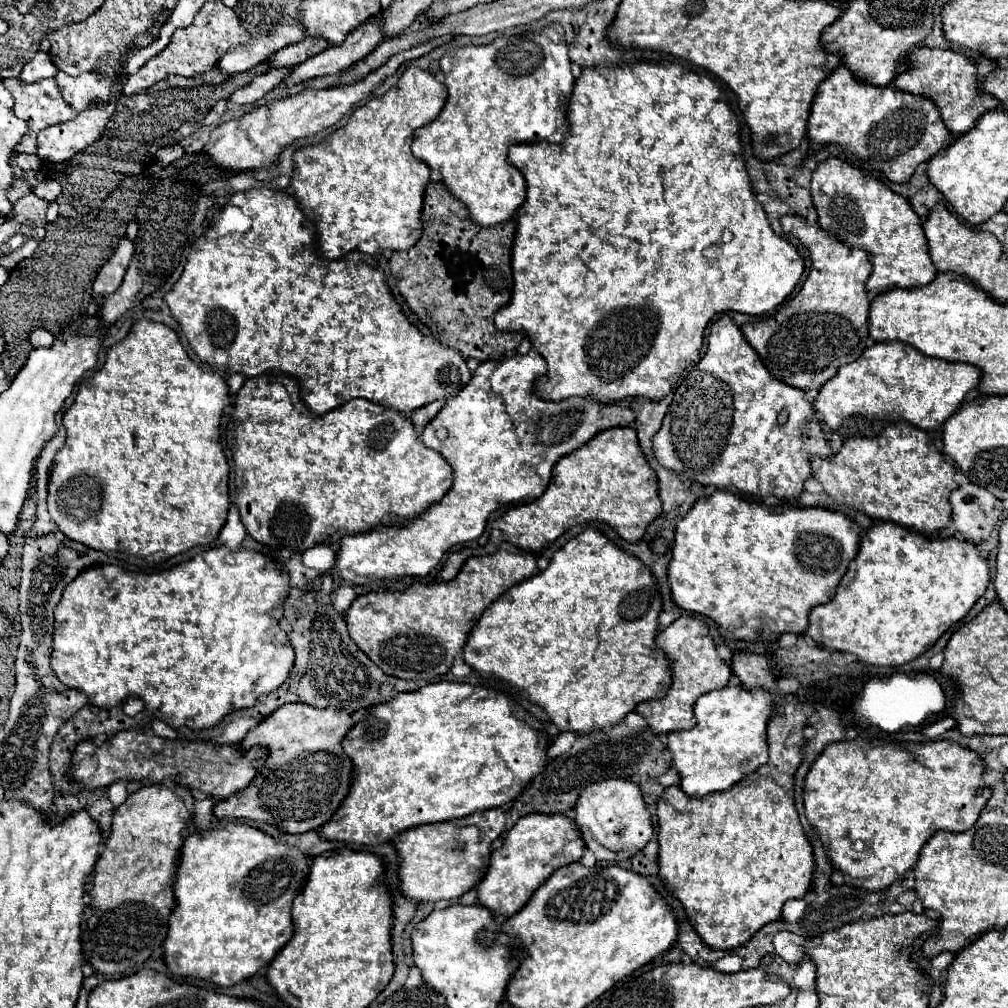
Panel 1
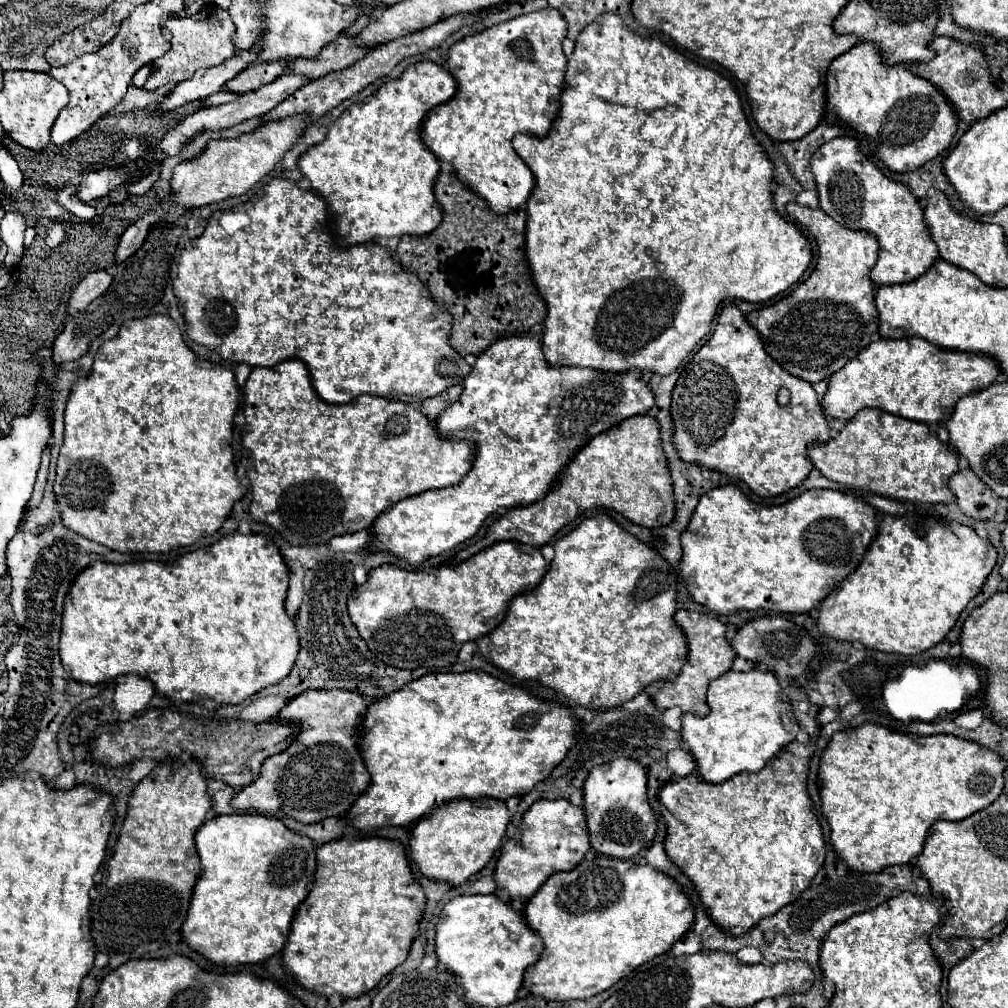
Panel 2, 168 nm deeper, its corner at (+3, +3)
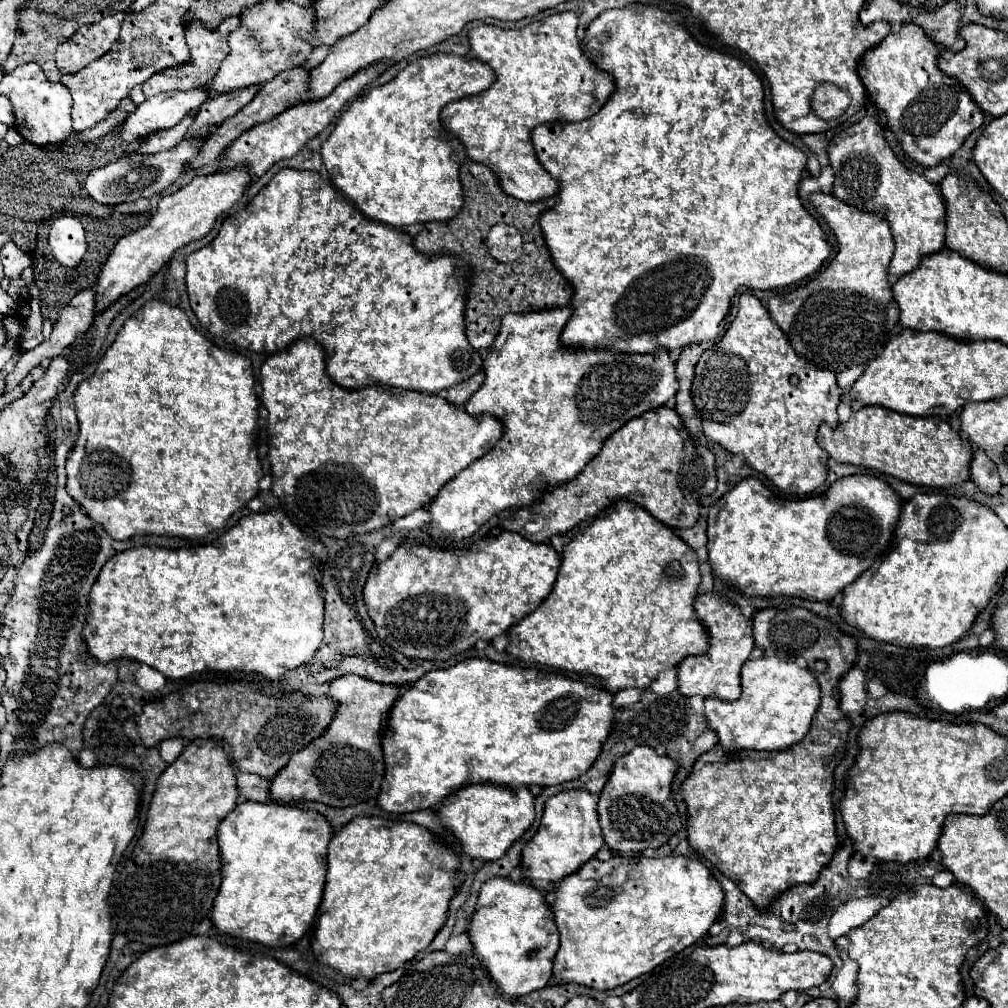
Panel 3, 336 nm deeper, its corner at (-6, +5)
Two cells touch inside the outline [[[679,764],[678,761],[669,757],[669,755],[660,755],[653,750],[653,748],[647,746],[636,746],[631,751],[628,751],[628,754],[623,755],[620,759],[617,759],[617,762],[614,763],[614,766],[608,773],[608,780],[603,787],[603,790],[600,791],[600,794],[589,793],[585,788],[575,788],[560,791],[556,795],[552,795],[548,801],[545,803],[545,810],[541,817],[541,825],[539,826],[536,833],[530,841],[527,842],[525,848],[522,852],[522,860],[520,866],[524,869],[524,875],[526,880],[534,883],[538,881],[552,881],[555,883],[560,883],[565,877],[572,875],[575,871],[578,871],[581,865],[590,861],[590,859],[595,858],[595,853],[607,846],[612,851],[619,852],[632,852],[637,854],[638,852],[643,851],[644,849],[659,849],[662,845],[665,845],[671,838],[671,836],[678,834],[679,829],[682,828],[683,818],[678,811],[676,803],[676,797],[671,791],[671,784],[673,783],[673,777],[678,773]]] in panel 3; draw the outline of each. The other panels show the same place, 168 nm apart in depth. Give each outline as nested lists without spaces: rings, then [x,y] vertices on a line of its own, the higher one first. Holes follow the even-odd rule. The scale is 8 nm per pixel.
[[[636,746],[617,759],[608,773],[607,783],[598,794],[598,818],[605,846],[612,851],[637,854],[644,849],[659,849],[671,836],[678,834],[683,818],[675,805],[676,797],[671,791],[673,777],[677,775],[678,768],[678,761],[669,755],[657,754],[653,748],[647,746]]]
[[[575,788],[560,791],[552,795],[545,803],[545,810],[541,817],[541,825],[522,852],[520,866],[524,869],[526,880],[534,883],[538,881],[552,881],[560,883],[565,877],[578,871],[581,865],[595,858],[595,853],[605,847],[605,841],[598,818],[598,794],[589,793],[585,788]]]

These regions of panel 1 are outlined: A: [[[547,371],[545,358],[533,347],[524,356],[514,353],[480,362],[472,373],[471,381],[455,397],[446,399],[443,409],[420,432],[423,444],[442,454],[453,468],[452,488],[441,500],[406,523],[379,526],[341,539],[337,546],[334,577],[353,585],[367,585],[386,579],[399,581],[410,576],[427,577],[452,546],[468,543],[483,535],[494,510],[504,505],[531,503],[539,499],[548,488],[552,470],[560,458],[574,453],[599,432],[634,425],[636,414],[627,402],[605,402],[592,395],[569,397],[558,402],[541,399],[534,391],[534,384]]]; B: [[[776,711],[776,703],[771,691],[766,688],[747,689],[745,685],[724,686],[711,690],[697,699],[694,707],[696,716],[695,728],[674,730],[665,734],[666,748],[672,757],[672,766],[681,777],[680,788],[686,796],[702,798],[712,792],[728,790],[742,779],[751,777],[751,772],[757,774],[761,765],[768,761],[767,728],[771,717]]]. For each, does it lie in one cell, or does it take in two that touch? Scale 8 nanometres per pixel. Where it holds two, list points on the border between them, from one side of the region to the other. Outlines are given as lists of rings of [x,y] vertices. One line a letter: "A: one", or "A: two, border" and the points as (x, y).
A: one
B: one

